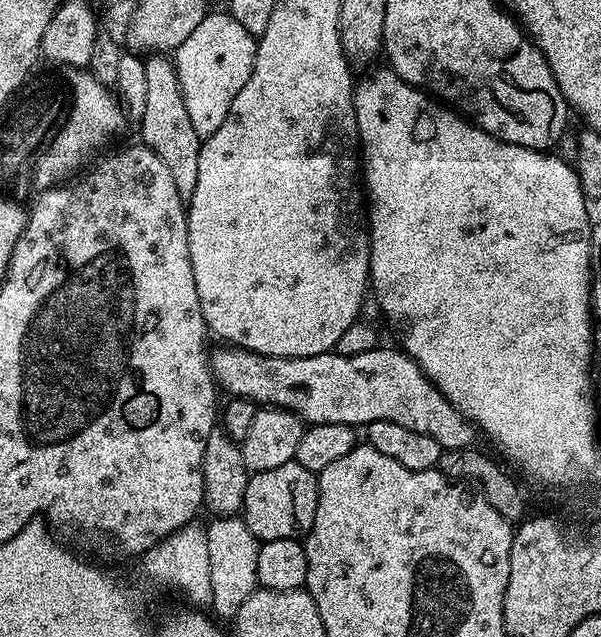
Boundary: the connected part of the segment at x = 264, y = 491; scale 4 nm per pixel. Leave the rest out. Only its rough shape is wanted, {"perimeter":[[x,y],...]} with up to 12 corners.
{"perimeter":[[295,461],[249,474],[242,518],[261,541],[303,540],[317,476]]}

